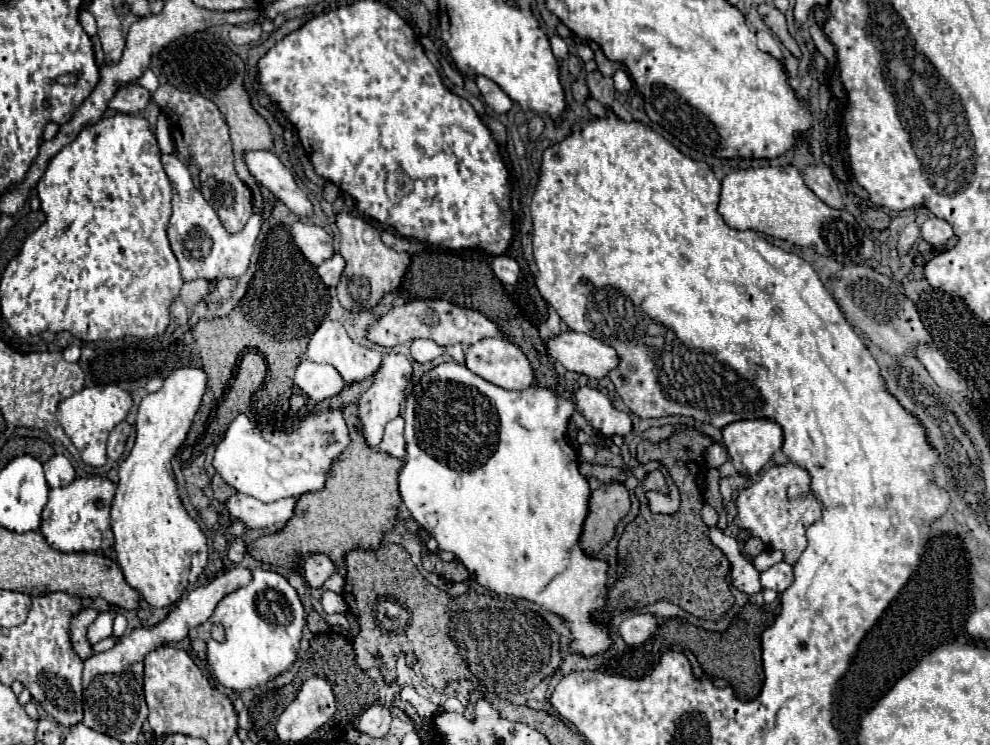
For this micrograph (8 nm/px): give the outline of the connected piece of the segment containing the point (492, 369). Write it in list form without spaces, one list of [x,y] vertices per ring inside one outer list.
[[[504,338],[480,340],[464,350],[466,366],[484,380],[506,388],[524,390],[534,382],[532,368],[518,346]]]

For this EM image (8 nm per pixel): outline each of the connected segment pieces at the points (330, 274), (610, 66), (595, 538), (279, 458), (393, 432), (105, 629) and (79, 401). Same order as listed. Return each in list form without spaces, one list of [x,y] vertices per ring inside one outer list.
[[[334,254],[332,258],[328,258],[318,266],[318,274],[326,286],[336,286],[342,270],[344,270],[344,258],[340,254]]]
[[[596,50],[594,60],[596,60],[596,64],[598,64],[598,70],[600,70],[604,76],[612,76],[612,74],[616,72],[616,68],[618,68],[618,64],[610,62],[610,60],[600,52],[600,50]]]
[[[620,482],[604,484],[592,492],[588,516],[582,526],[578,546],[586,554],[600,552],[614,536],[616,524],[630,510],[630,494]]]
[[[330,410],[308,416],[294,432],[262,434],[244,414],[236,416],[228,426],[226,436],[218,442],[212,466],[222,480],[236,492],[254,496],[262,502],[276,502],[282,498],[298,498],[306,492],[320,490],[326,480],[326,472],[334,458],[348,446],[348,428],[342,418],[342,410]]]
[[[402,416],[390,420],[386,424],[386,432],[384,432],[384,438],[378,446],[380,452],[386,452],[394,458],[400,458],[404,460],[406,458],[406,448],[404,448],[404,420]]]
[[[110,612],[100,614],[94,620],[94,624],[88,628],[88,636],[86,636],[88,644],[96,644],[96,642],[108,638],[112,634],[112,620],[114,620],[114,614],[110,614]]]
[[[108,384],[108,386],[92,386],[92,388],[84,388],[82,392],[76,392],[74,396],[66,398],[60,406],[58,406],[58,420],[64,428],[64,432],[70,436],[70,440],[74,442],[74,446],[78,448],[82,460],[90,466],[102,466],[106,462],[106,440],[110,430],[126,420],[128,412],[132,408],[132,396],[130,392]]]

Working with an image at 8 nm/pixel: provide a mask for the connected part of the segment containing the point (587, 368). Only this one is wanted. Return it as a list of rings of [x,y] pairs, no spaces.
[[[562,332],[546,342],[546,354],[558,360],[566,370],[588,378],[602,378],[618,364],[616,350],[604,342],[578,332]]]

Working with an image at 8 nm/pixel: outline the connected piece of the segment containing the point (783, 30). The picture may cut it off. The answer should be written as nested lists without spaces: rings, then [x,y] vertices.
[[[760,4],[758,12],[760,12],[760,16],[764,18],[766,26],[768,26],[768,28],[782,40],[782,44],[784,44],[796,58],[800,58],[802,52],[800,52],[796,40],[794,40],[794,38],[790,36],[790,32],[788,32],[788,24],[786,24],[784,14],[782,14],[780,10],[776,10],[774,6],[768,6],[768,4]]]

